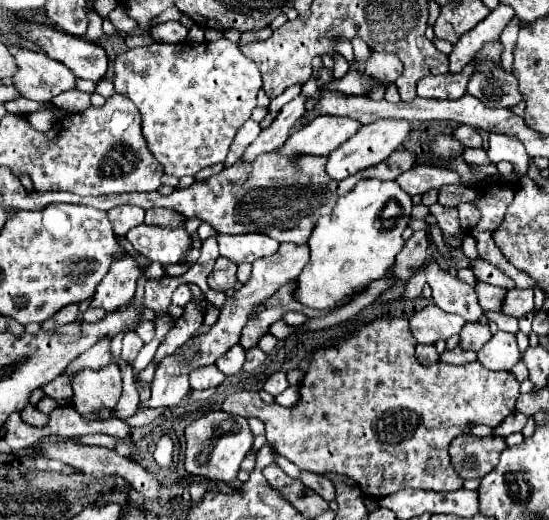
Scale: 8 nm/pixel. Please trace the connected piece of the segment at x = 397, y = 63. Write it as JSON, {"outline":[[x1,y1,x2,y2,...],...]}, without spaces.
{"outline":[[371,53,369,61,367,63,351,63,351,67,363,71,365,75,369,77,375,77,379,79,381,83,395,83,395,79,401,75,403,71,403,63,397,55,391,55,391,53]]}

